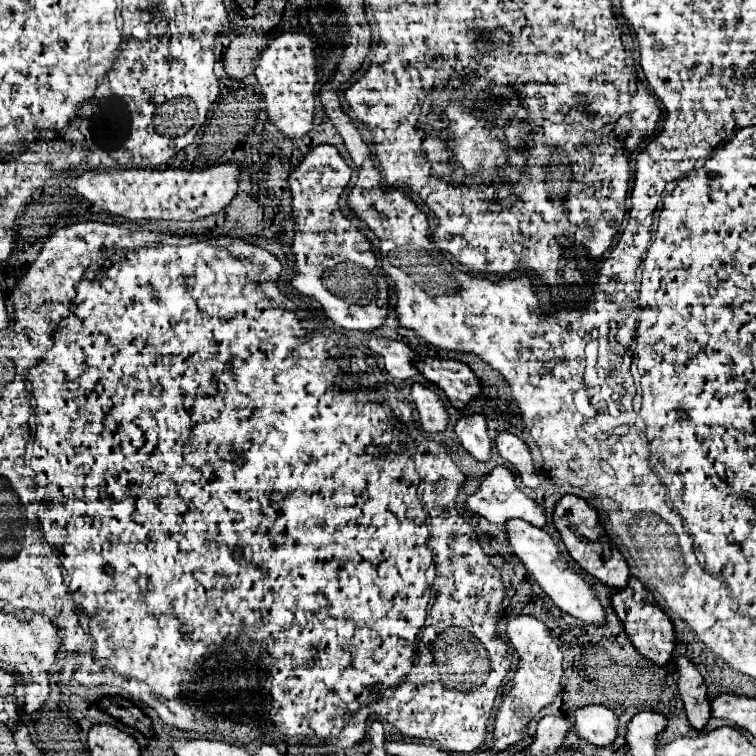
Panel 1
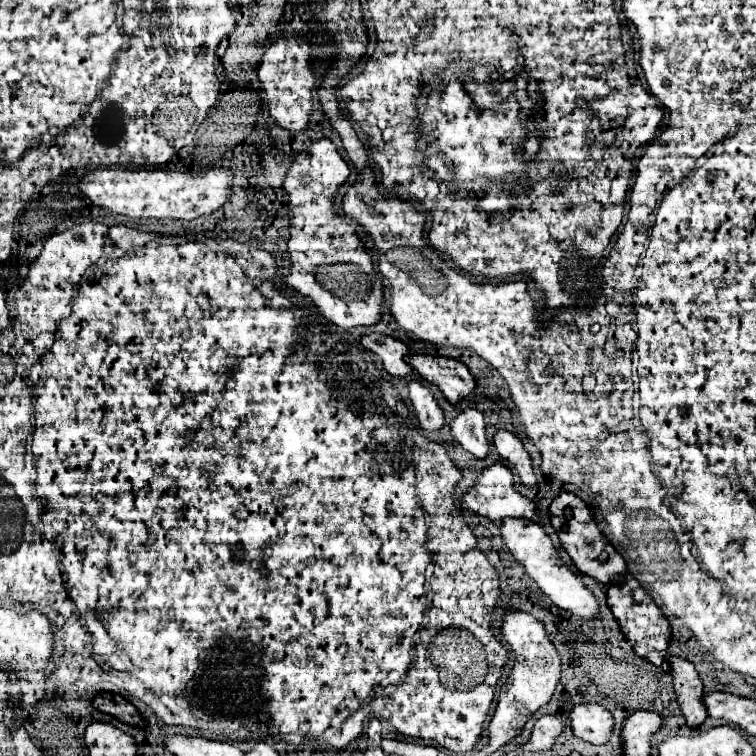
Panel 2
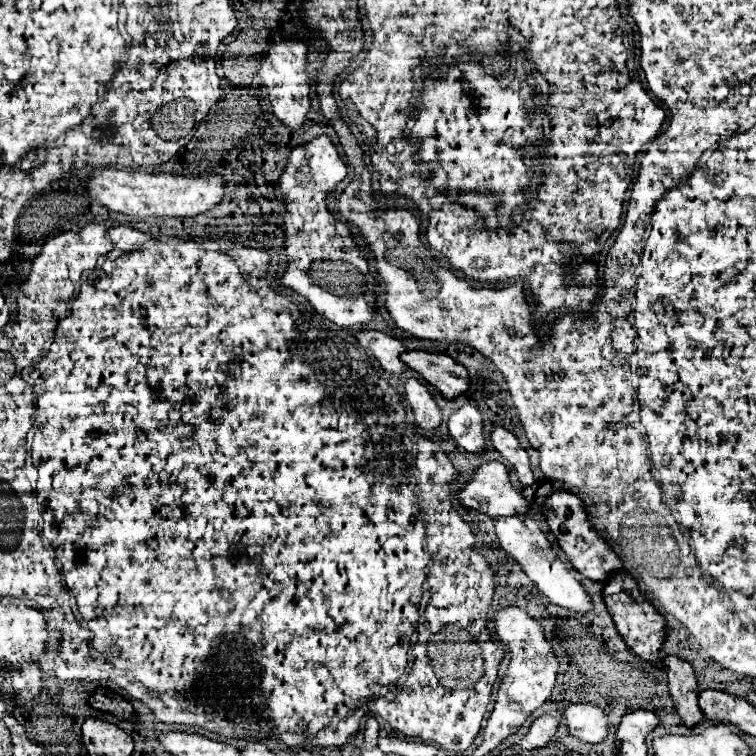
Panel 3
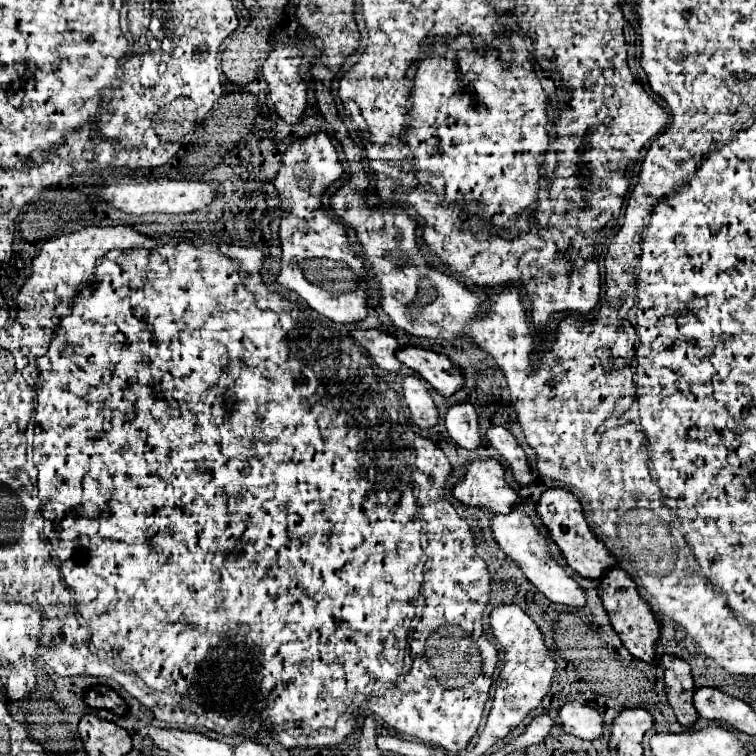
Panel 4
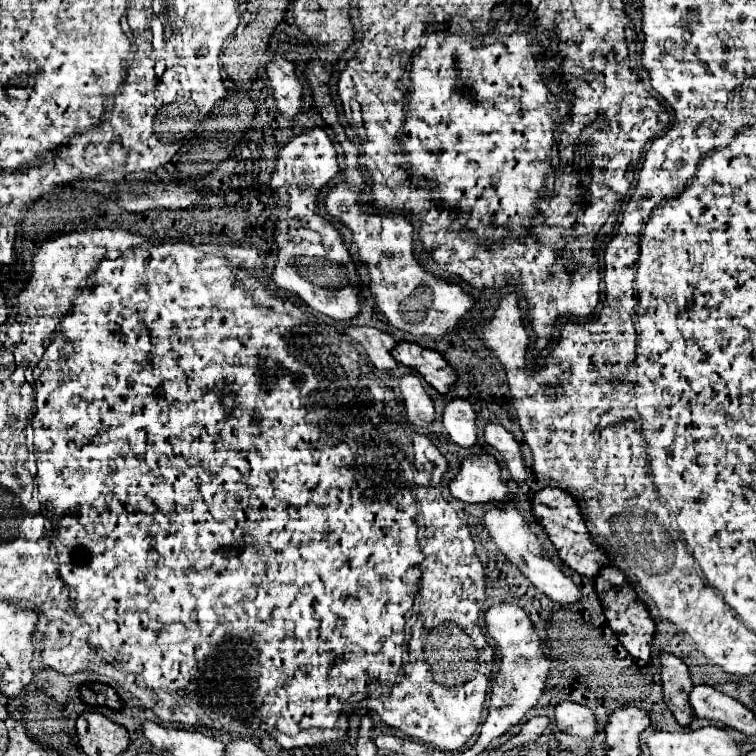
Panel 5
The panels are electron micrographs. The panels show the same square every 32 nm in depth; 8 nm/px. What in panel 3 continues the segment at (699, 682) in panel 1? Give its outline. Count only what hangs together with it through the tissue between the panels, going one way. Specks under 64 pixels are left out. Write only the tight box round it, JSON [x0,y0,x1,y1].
[664,656,704,728]

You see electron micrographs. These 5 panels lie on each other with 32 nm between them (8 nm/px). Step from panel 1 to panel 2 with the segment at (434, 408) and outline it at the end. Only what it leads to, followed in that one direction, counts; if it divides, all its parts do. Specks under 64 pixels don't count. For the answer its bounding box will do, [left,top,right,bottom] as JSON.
[408,380,444,430]

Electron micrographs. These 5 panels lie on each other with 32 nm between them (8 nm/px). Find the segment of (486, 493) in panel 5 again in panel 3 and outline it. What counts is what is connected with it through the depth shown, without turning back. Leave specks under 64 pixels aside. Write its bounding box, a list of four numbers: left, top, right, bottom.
[456,460,528,518]

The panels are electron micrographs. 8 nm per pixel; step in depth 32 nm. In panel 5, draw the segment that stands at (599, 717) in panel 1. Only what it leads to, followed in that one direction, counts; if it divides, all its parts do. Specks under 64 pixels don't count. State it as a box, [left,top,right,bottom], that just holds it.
[554,700,598,738]

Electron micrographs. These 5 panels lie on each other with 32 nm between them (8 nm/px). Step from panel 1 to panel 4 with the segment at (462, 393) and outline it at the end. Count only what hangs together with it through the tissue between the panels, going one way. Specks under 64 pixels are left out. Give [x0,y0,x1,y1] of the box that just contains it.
[396,346,462,396]

